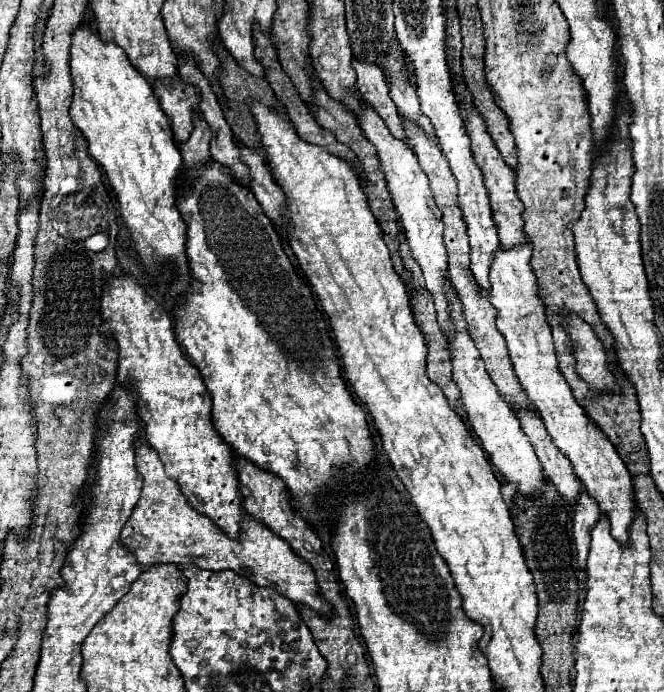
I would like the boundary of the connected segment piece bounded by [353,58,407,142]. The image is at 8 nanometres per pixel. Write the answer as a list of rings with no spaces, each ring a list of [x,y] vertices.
[[[353,58],[353,68],[355,68],[355,74],[357,74],[357,88],[359,88],[359,92],[365,96],[367,102],[373,104],[373,108],[385,120],[387,128],[397,138],[401,138],[403,142],[407,142],[405,136],[403,136],[399,112],[397,112],[397,108],[395,108],[395,104],[391,102],[391,96],[389,96],[389,88],[387,88],[383,70],[377,64],[359,62],[355,58]]]

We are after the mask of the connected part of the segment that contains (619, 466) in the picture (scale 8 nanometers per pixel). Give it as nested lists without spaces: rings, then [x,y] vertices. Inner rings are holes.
[[[519,244],[513,248],[505,248],[499,246],[491,264],[491,274],[489,274],[489,282],[491,288],[487,292],[489,302],[493,304],[493,308],[497,310],[497,330],[503,334],[505,342],[507,342],[507,350],[515,368],[515,374],[519,378],[519,384],[523,386],[523,390],[527,392],[529,400],[535,404],[535,408],[539,410],[547,432],[553,438],[553,444],[571,460],[577,478],[583,482],[583,486],[587,488],[587,492],[599,502],[601,512],[609,518],[611,522],[611,534],[615,540],[619,542],[627,542],[629,536],[629,524],[635,518],[635,502],[633,502],[633,482],[629,476],[629,470],[625,466],[625,462],[621,460],[621,456],[617,454],[615,446],[609,442],[609,438],[589,420],[589,416],[585,414],[585,410],[575,402],[573,392],[569,388],[569,384],[565,382],[563,374],[559,372],[557,366],[557,356],[553,350],[553,336],[551,336],[551,328],[547,324],[545,318],[545,310],[543,310],[543,302],[537,296],[537,280],[535,274],[529,266],[531,260],[531,244]]]

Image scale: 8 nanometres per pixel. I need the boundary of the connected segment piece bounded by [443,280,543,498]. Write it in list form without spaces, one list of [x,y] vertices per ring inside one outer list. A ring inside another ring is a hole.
[[[445,280],[443,286],[445,286],[445,296],[449,300],[449,320],[453,322],[453,334],[449,338],[453,382],[461,390],[461,402],[465,406],[469,424],[473,426],[483,448],[491,456],[493,466],[507,478],[507,482],[515,482],[517,490],[529,498],[537,496],[539,490],[543,490],[543,472],[541,472],[541,464],[537,460],[537,454],[535,454],[533,446],[529,444],[527,436],[521,432],[521,424],[519,424],[515,412],[501,398],[501,394],[497,392],[497,386],[493,384],[493,380],[489,378],[489,374],[485,370],[485,364],[479,356],[479,350],[475,348],[475,342],[471,340],[471,336],[467,332],[463,304],[461,304],[451,280]]]

